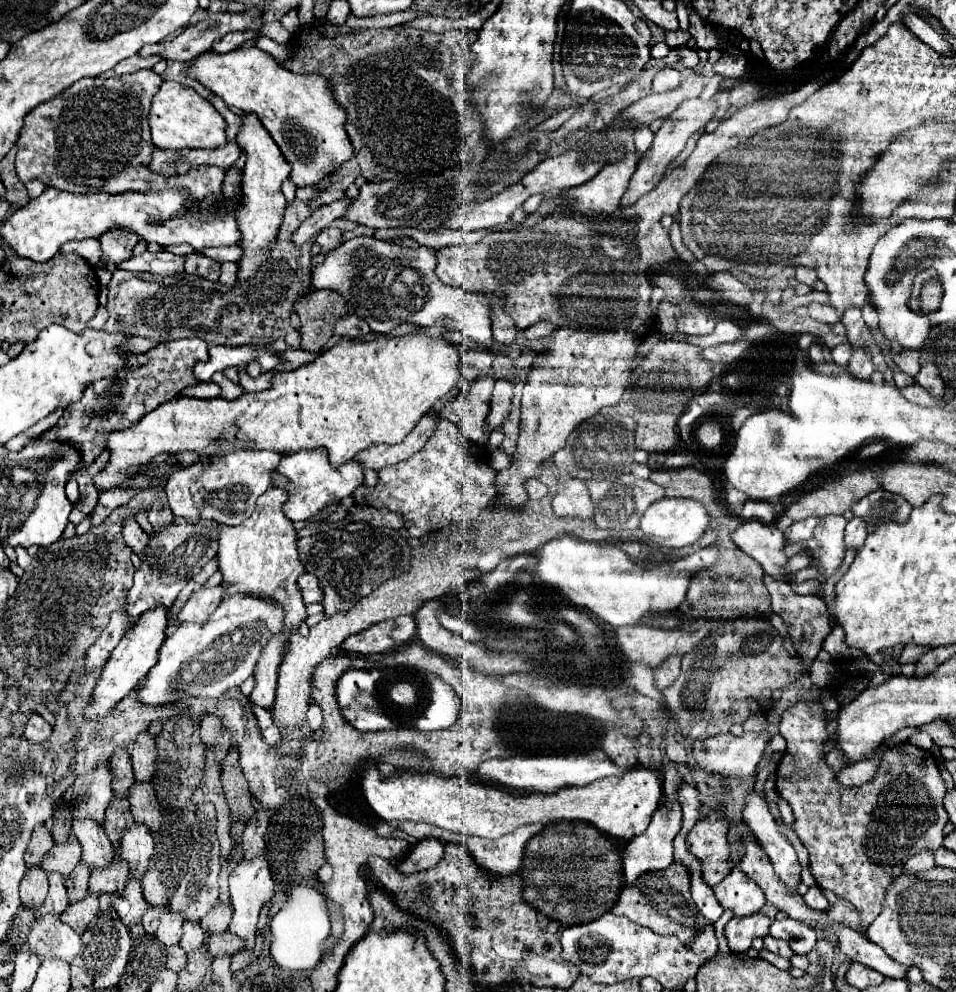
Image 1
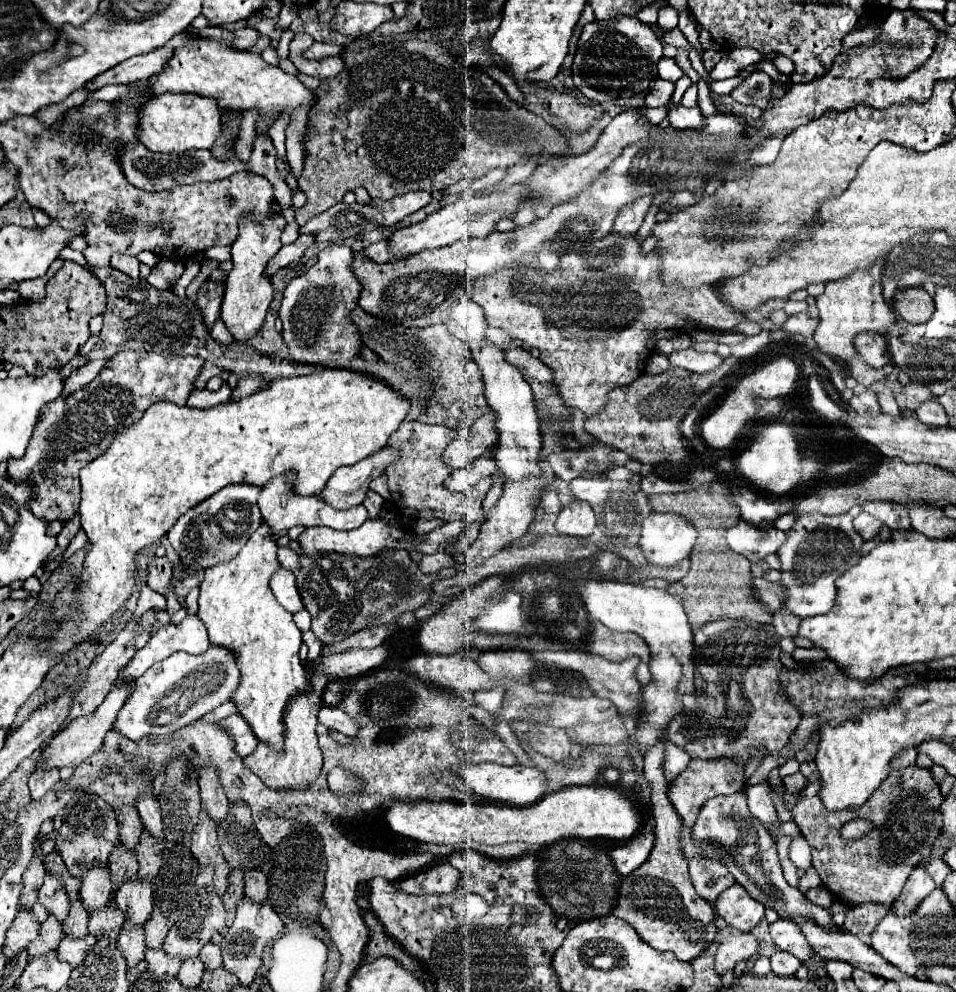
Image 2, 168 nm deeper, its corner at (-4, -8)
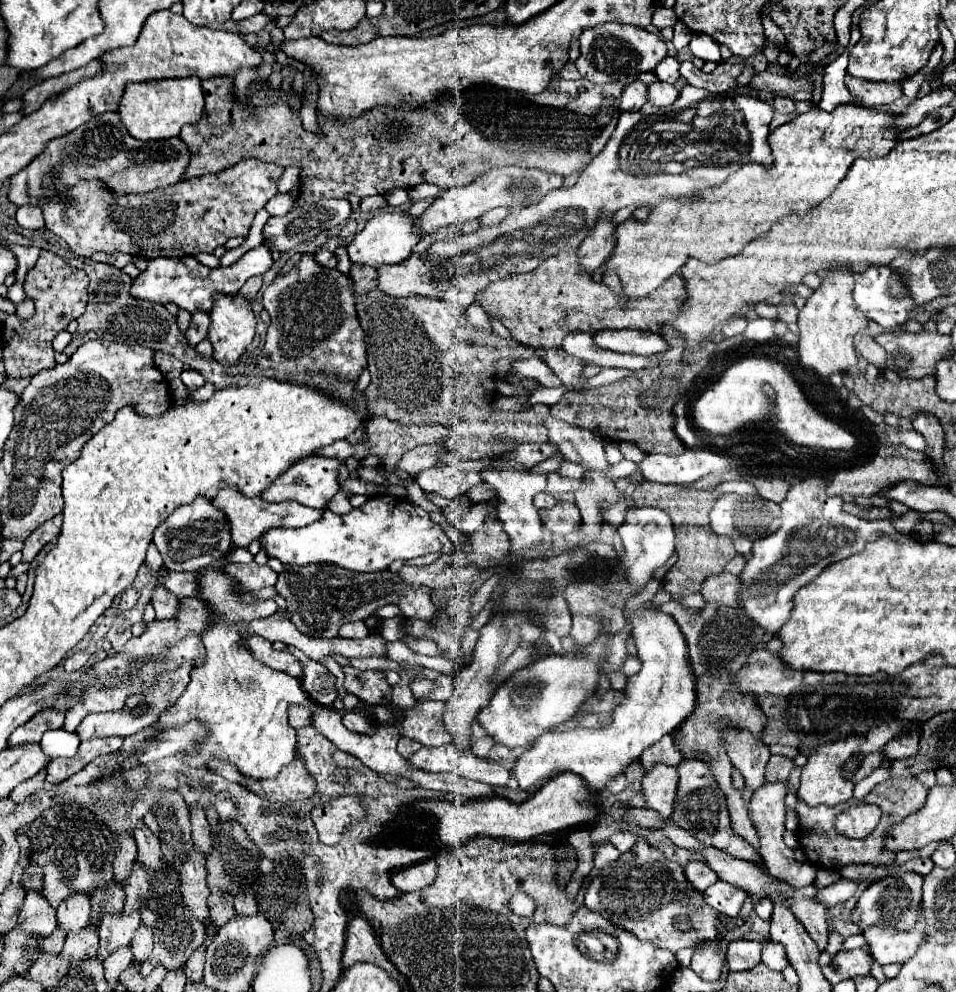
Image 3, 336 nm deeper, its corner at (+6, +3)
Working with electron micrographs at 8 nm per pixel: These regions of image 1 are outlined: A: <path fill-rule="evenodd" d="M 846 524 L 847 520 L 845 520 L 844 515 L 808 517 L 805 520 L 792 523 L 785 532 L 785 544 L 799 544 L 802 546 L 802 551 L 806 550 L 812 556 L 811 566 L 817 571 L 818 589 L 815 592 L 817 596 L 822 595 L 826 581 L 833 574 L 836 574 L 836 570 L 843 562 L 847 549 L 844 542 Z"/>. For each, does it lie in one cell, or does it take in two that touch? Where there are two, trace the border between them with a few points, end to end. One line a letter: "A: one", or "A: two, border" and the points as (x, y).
A: one

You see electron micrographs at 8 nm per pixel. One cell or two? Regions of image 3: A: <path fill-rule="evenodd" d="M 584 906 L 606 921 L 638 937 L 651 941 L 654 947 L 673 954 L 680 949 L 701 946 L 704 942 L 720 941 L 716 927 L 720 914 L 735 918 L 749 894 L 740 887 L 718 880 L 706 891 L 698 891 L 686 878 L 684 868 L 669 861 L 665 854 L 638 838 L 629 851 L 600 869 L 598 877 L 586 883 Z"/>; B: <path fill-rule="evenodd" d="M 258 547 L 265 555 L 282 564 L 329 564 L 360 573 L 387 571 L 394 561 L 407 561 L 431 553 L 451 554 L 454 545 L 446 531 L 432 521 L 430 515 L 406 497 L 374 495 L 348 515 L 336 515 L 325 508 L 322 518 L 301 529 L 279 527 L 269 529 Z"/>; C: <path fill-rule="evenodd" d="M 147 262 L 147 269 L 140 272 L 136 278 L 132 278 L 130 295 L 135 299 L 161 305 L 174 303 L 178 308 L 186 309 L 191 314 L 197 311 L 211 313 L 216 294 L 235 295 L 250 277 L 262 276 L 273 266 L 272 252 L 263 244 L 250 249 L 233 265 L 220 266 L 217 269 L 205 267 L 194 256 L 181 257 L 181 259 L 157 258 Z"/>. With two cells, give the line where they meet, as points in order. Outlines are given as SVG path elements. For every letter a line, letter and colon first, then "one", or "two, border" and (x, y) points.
A: two, border (702, 892), (702, 897), (719, 914)
B: one
C: one

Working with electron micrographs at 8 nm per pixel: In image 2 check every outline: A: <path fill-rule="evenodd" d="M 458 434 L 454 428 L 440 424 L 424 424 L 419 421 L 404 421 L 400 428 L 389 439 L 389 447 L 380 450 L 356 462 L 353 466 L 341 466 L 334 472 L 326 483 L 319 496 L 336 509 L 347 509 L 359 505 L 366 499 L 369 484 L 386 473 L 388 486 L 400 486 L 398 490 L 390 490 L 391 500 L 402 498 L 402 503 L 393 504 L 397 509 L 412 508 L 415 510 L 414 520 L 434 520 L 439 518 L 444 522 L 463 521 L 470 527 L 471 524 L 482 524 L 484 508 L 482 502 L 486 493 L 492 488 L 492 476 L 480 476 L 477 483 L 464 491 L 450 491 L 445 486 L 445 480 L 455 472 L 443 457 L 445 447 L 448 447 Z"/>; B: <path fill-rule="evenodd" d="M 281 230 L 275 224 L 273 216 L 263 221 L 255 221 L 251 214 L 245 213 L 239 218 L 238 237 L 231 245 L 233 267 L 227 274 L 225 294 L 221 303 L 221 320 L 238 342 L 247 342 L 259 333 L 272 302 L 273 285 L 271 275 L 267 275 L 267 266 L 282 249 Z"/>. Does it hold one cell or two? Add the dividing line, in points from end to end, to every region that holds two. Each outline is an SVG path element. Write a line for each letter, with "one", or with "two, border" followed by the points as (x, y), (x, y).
A: two, border (389, 447), (397, 448), (400, 454), (396, 460), (387, 466), (385, 471)
B: one

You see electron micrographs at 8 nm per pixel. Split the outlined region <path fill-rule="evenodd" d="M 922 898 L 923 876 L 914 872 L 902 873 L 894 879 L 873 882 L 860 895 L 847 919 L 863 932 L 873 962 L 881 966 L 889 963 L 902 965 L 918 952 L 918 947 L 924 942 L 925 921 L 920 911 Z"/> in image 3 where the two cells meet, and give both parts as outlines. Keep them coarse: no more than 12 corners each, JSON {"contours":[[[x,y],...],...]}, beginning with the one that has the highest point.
{"contours":[[[923,876],[871,883],[847,919],[861,931],[910,932]],[[921,911],[914,930],[863,930],[873,962],[908,962],[924,942]]]}

